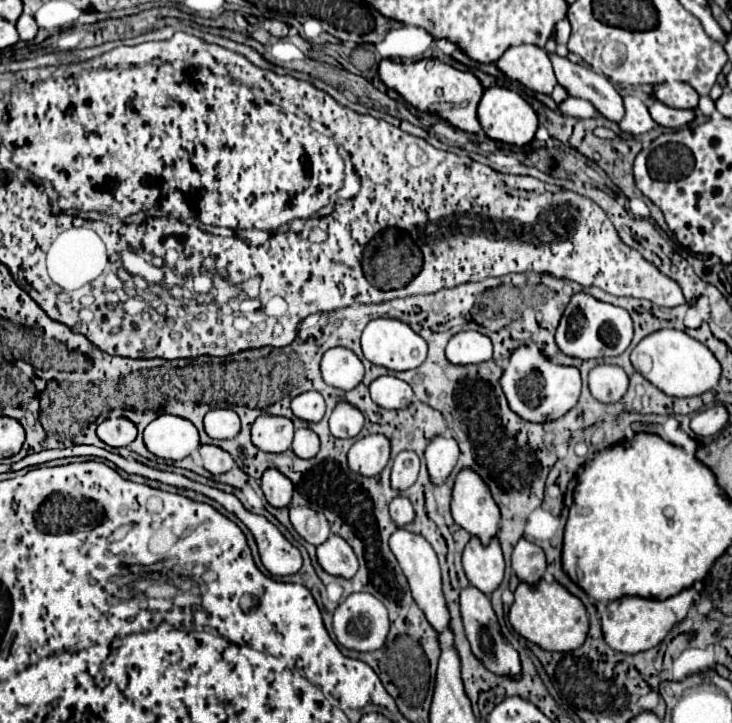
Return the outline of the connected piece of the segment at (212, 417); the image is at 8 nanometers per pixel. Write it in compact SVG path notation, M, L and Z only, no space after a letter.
M212 410L204 418L204 430L214 440L230 440L240 432L240 418L232 410Z

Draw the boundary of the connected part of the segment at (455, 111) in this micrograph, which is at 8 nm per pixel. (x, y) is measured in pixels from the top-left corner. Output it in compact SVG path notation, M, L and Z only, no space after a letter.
M382 60L378 64L378 74L382 82L396 90L406 102L422 112L432 112L442 120L450 122L454 128L464 132L480 132L480 122L476 116L476 106L482 98L482 84L470 72L460 72L440 60L418 60L412 64Z

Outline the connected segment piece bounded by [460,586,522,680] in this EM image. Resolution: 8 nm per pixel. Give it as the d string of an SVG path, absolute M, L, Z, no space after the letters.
M468 586L460 592L460 612L462 612L462 620L464 620L464 628L466 628L466 638L472 646L474 656L496 676L508 676L512 680L518 680L522 674L522 666L520 666L520 658L518 652L512 648L512 644L508 644L504 640L504 636L500 634L500 624L496 620L496 614L490 606L490 600L486 594L482 594L478 588Z

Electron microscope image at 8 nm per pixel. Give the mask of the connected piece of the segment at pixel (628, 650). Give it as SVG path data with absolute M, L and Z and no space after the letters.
M690 588L690 590L682 590L680 594L666 598L666 600L648 600L648 598L638 598L638 596L626 596L616 602L610 602L606 606L598 604L604 640L610 648L614 648L616 652L624 652L624 654L638 654L638 652L650 650L664 640L664 636L674 628L674 624L678 624L686 618L688 608L694 604L694 598L696 598L696 592Z

